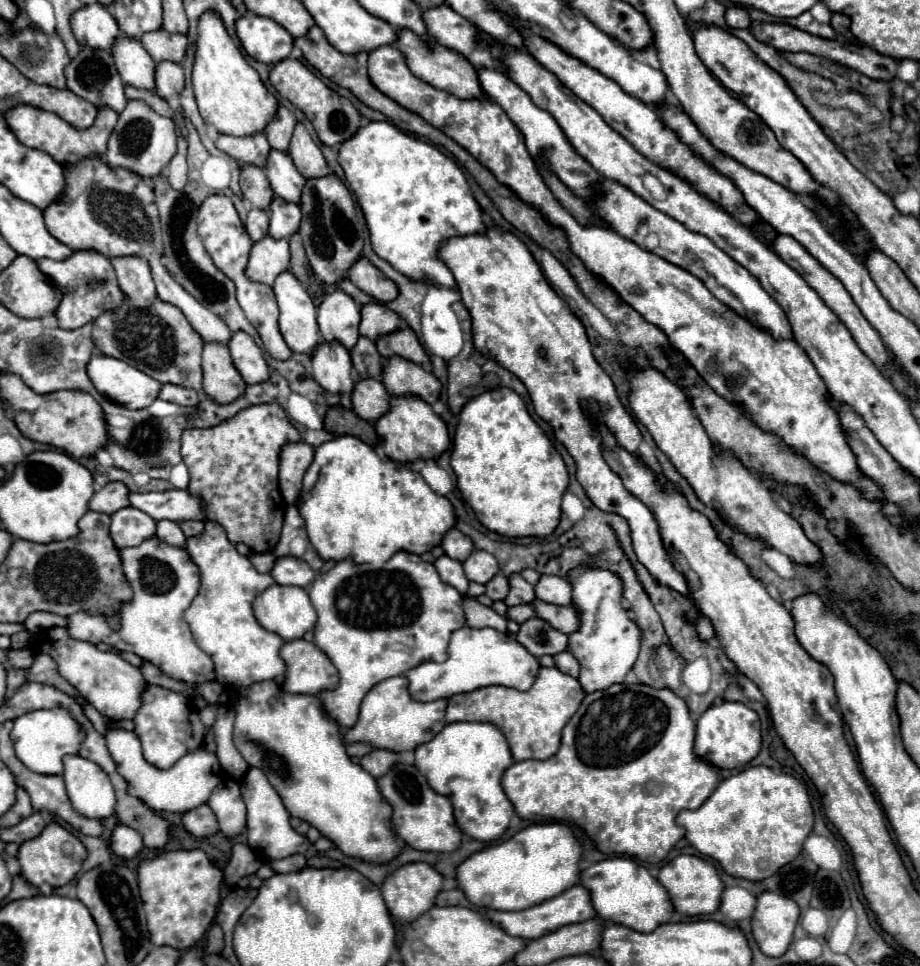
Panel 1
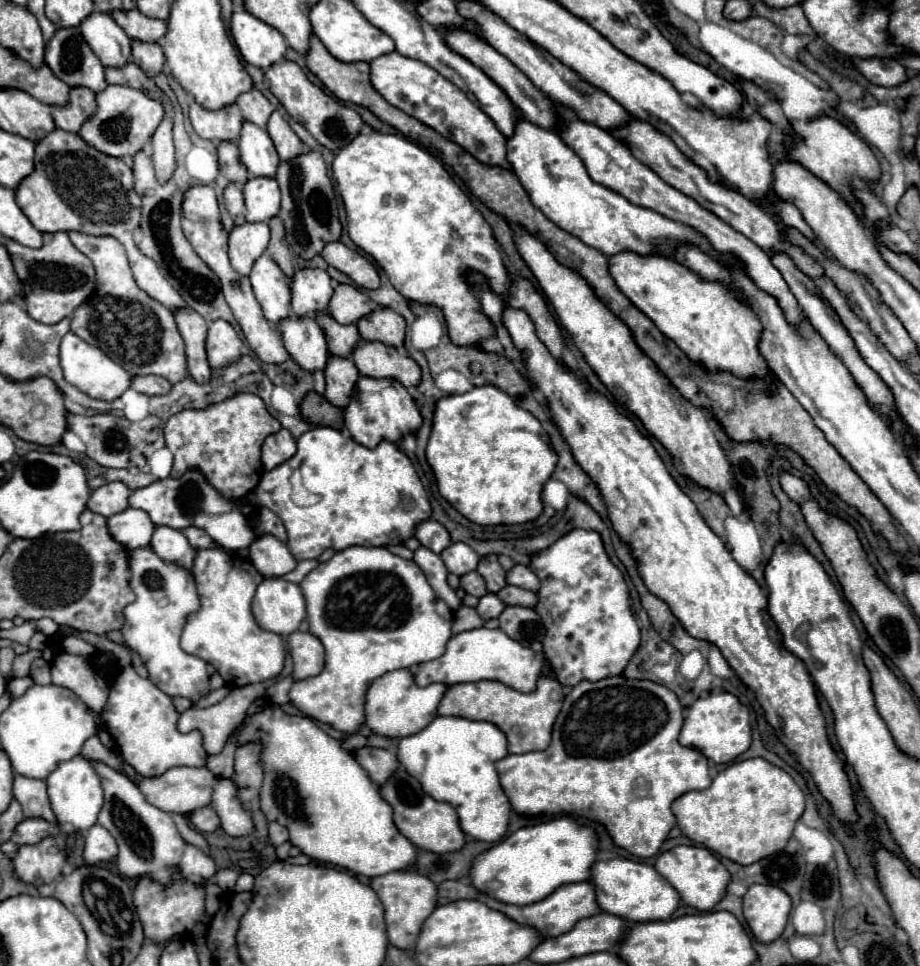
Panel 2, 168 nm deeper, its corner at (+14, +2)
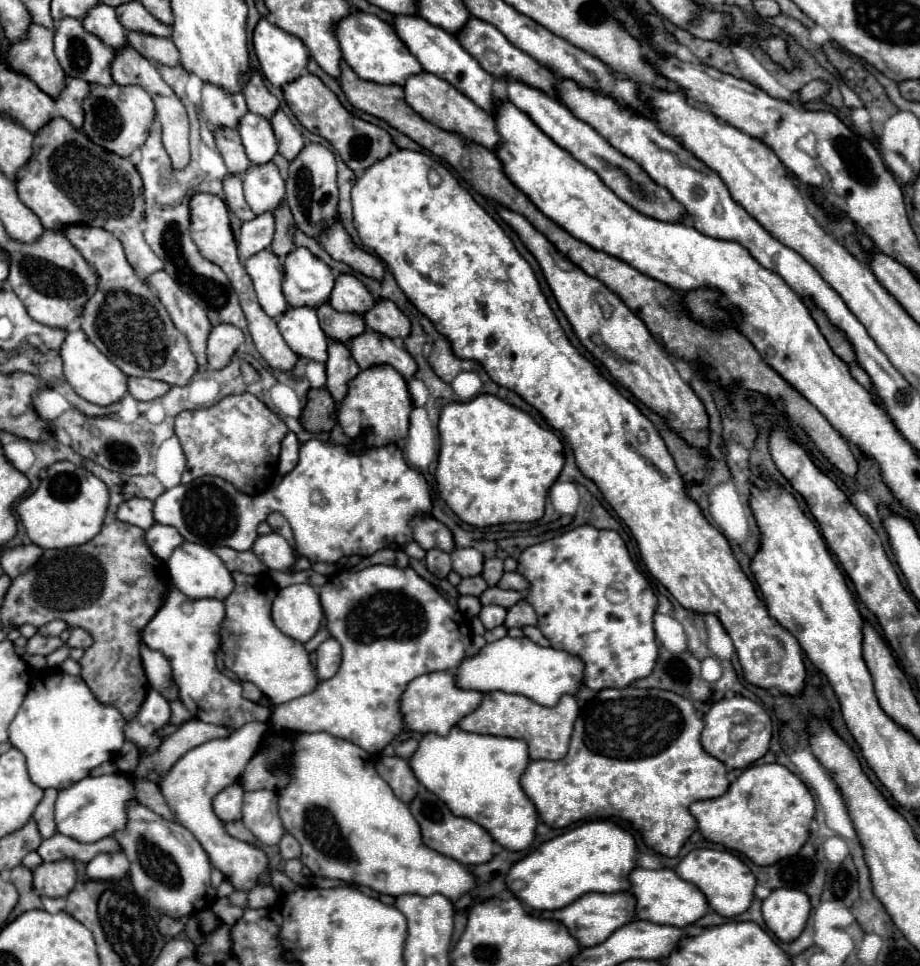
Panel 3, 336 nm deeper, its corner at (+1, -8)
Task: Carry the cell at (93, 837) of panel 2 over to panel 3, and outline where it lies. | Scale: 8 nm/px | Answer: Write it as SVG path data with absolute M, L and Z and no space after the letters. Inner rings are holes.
M123 851L100 853L91 863L87 863L87 875L89 879L123 879L129 867Z

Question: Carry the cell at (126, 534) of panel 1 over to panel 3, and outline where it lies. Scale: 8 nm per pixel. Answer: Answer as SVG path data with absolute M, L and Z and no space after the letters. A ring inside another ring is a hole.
M155 523L155 527L147 529L147 545L163 561L167 561L171 557L171 553L183 543L185 543L185 539L179 535L179 531L175 531L175 527Z

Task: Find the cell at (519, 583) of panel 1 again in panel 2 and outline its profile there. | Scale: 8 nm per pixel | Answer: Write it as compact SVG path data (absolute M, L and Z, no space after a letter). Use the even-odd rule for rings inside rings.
M496 555L482 557L480 563L478 563L478 573L484 577L486 587L488 587L490 593L498 593L500 589L504 589L508 585L506 583L506 571L498 563L498 557Z

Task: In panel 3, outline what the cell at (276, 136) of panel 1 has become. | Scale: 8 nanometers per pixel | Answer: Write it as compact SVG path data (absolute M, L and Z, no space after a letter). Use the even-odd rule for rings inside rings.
M249 69L249 81L243 89L243 95L249 111L263 115L265 119L269 119L279 109L279 99L265 87L261 75L255 69Z

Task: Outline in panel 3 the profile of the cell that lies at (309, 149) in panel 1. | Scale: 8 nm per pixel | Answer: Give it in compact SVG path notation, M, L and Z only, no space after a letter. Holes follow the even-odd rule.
M277 109L273 113L273 117L269 119L273 131L275 131L275 137L277 137L277 145L279 145L279 153L291 161L295 159L295 155L299 155L299 151L305 147L303 143L303 137L301 133L295 129L295 125L291 123L291 119L281 111Z

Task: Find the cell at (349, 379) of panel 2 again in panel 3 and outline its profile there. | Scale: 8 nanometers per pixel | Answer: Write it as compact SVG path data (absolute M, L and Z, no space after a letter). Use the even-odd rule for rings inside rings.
M329 341L327 345L327 391L339 403L347 393L347 383L361 371L355 359L351 359L349 347L339 341Z

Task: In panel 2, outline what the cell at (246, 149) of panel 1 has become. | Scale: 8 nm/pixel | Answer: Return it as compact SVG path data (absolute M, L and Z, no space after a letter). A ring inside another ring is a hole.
M198 103L190 105L190 121L194 131L202 139L210 141L238 141L240 129L244 125L244 117L238 109L238 105L230 105L220 111L208 111L202 109Z

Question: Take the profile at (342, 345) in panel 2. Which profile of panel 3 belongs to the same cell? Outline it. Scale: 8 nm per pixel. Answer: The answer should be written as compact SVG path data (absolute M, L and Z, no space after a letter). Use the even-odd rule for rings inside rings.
M323 303L317 307L317 317L321 323L321 329L329 339L347 343L349 339L361 335L365 331L363 317L357 313L341 313L335 311L329 303Z

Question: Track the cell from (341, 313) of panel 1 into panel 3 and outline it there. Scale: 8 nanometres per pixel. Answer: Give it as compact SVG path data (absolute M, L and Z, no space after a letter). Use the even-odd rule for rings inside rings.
M295 247L287 253L283 263L283 295L291 307L319 307L329 301L335 273L327 263L315 257L307 247Z

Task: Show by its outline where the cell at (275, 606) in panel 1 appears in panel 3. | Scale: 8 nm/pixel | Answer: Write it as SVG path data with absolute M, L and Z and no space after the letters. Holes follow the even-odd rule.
M299 583L279 589L273 599L273 621L289 637L307 643L321 625L323 609L313 585Z

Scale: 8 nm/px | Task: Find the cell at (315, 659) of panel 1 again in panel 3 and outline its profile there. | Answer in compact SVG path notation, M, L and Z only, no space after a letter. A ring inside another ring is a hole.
M329 637L317 647L317 663L315 663L317 677L331 679L337 673L339 665L341 665L341 645L337 639Z

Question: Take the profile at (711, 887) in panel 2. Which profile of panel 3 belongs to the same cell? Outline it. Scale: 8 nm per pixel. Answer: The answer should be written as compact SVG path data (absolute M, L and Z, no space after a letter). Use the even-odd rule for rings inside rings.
M693 849L679 865L677 865L677 875L685 881L695 883L707 897L709 905L723 917L735 917L743 911L749 909L753 901L753 889L755 889L755 875L751 869L733 855L731 851L721 851L721 849Z

